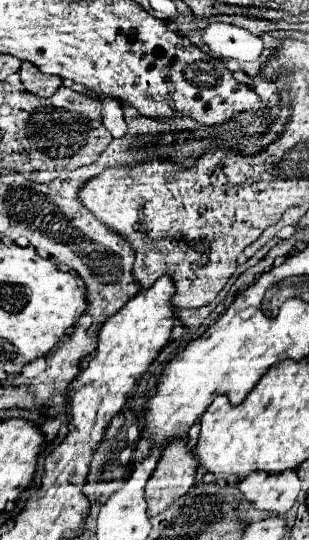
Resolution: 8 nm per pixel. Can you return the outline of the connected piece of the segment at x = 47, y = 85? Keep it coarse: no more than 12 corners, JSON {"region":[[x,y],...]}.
{"region":[[22,62],[24,90],[52,96],[62,86],[60,76],[42,74],[34,64]]}

